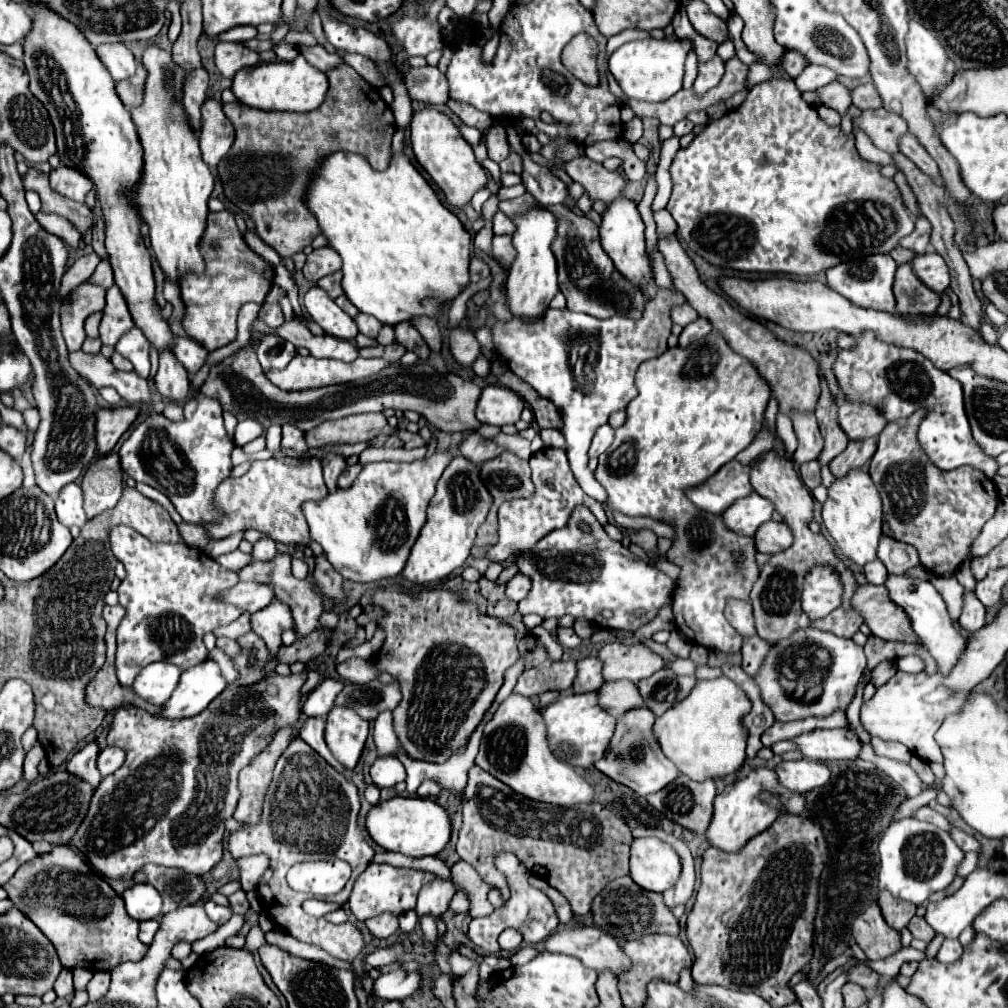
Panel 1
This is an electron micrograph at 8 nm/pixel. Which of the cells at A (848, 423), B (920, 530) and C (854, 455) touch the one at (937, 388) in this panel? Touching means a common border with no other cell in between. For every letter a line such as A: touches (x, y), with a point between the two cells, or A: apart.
A: touches (870, 405)
B: touches (952, 469)
C: apart

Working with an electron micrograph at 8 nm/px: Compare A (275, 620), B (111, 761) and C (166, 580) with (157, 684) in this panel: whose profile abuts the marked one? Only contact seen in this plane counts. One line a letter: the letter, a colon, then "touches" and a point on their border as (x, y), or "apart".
A: apart
B: apart
C: touches (153, 662)

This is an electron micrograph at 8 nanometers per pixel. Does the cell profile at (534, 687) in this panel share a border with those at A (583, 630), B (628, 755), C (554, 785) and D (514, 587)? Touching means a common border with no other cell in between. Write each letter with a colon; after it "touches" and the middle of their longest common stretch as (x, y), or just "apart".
A: apart
B: apart
C: touches (523, 695)
D: apart

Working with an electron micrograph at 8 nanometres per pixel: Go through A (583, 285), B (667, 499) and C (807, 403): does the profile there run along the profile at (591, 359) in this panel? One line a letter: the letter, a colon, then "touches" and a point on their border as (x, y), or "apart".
A: touches (610, 317)
B: touches (637, 370)
C: touches (681, 293)

